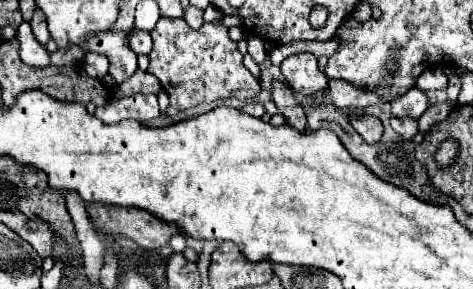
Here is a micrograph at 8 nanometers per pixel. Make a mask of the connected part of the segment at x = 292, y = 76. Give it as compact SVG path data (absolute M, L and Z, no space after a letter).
M311 53L287 57L281 63L281 73L293 91L313 95L327 89L327 77L317 67L317 57Z

